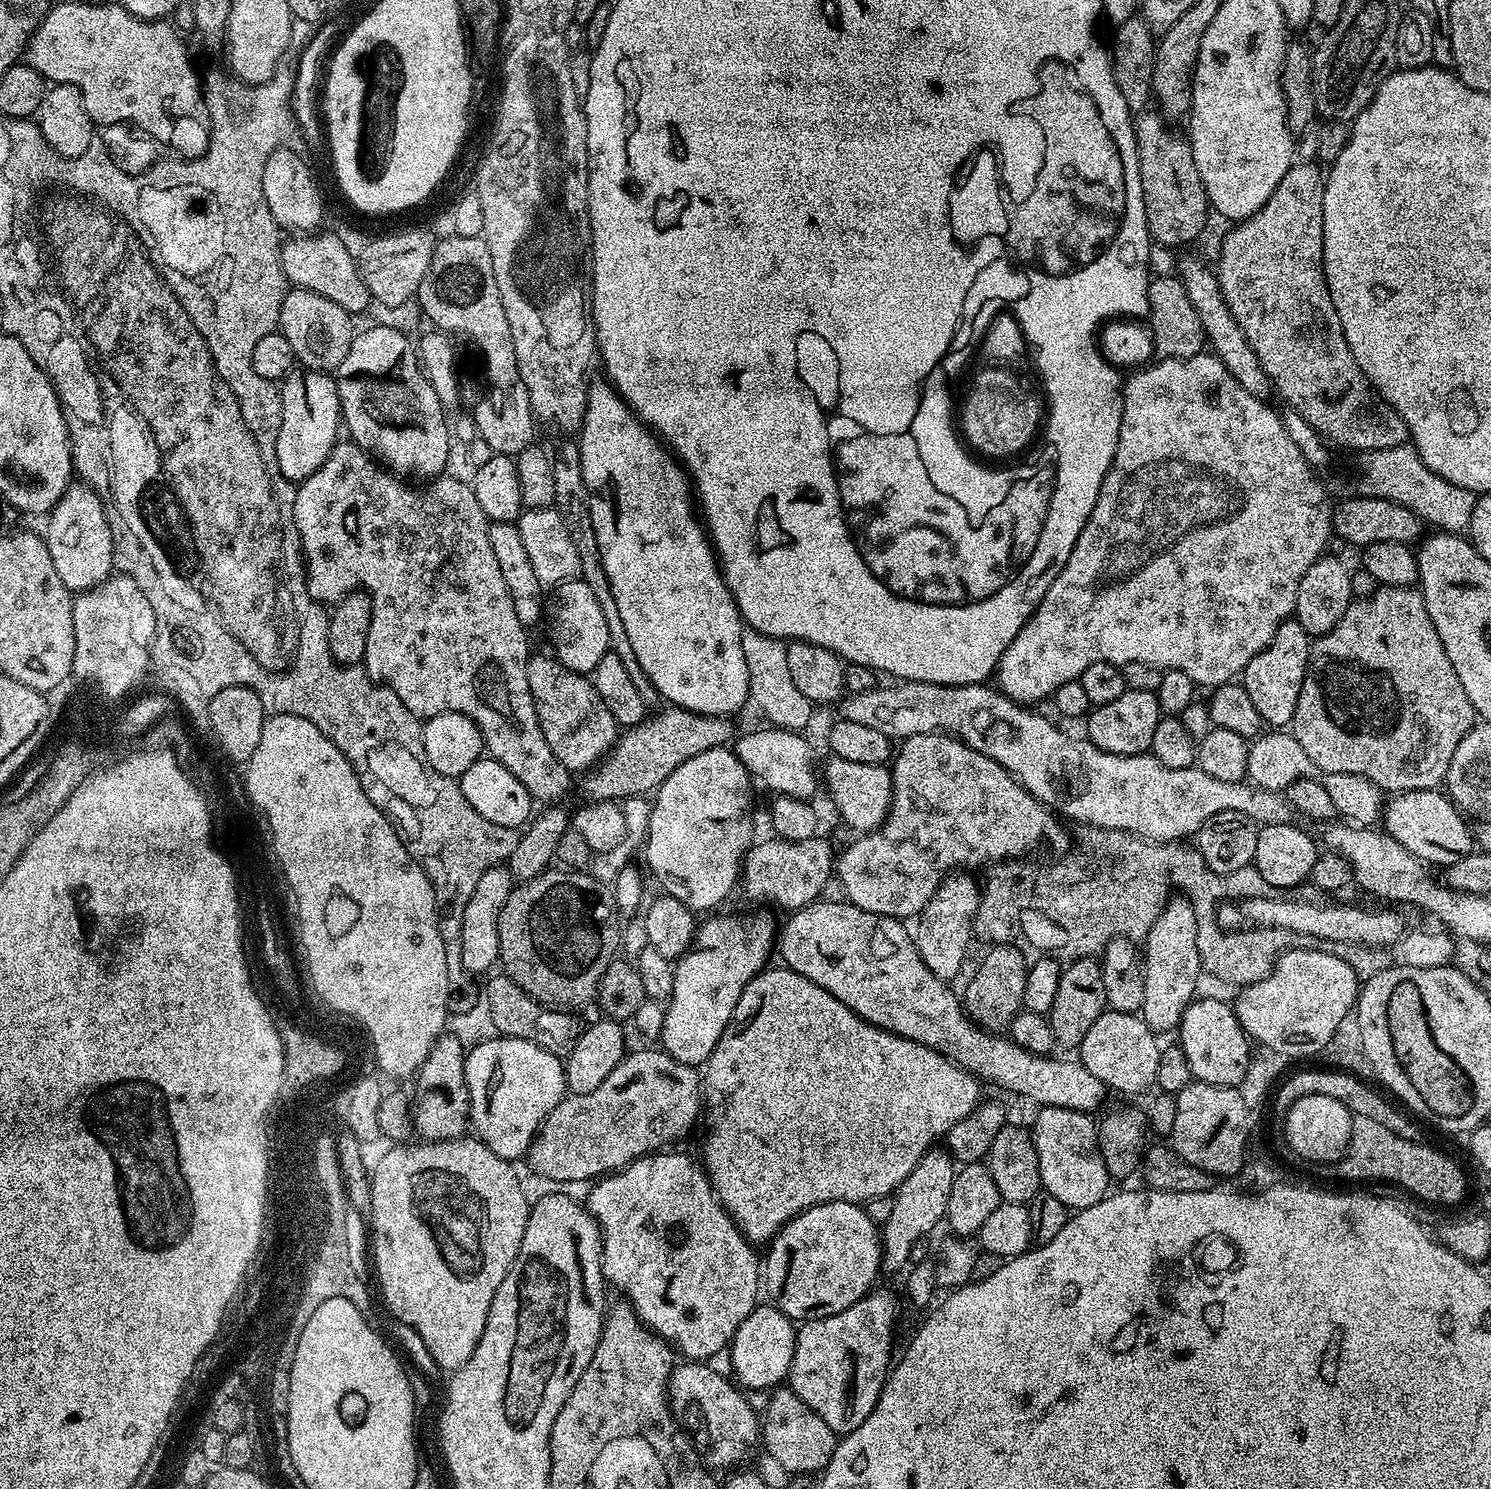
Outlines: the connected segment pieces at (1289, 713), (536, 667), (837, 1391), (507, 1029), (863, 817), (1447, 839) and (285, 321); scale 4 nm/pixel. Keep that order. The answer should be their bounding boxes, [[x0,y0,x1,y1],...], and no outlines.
[[1244,618,1309,730],[526,655,618,774],[786,1290,900,1437],[482,975,582,1057],[822,755,892,833],[1382,788,1473,866],[278,286,353,374]]

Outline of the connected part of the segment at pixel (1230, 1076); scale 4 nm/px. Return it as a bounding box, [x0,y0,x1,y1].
[1178,999,1253,1086]

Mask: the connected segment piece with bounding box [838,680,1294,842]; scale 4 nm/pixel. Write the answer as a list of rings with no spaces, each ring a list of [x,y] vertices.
[[[906,680],[903,682],[896,682],[893,688],[883,688],[877,686],[870,690],[862,692],[848,692],[847,695],[839,701],[838,712],[839,719],[849,720],[850,722],[859,722],[859,724],[870,726],[874,730],[879,730],[880,733],[886,734],[893,741],[903,742],[910,736],[917,736],[918,734],[930,734],[931,732],[946,732],[962,741],[966,746],[970,746],[974,750],[978,750],[982,754],[989,756],[994,762],[998,762],[1003,766],[1007,772],[1012,773],[1020,781],[1020,785],[1030,793],[1034,799],[1040,801],[1041,804],[1047,806],[1053,813],[1061,812],[1068,820],[1077,820],[1080,824],[1089,824],[1092,830],[1111,830],[1114,832],[1126,832],[1129,836],[1135,836],[1141,840],[1149,842],[1180,842],[1185,838],[1192,838],[1197,835],[1200,828],[1212,816],[1218,815],[1219,812],[1241,812],[1246,818],[1250,819],[1257,826],[1265,824],[1291,824],[1294,820],[1294,809],[1288,802],[1287,795],[1271,792],[1270,790],[1262,790],[1257,788],[1251,782],[1224,782],[1221,779],[1212,778],[1210,774],[1206,774],[1197,766],[1190,768],[1183,768],[1182,770],[1170,770],[1170,766],[1162,766],[1162,762],[1158,762],[1158,758],[1154,758],[1150,754],[1141,754],[1139,756],[1123,756],[1122,754],[1110,754],[1106,750],[1102,750],[1098,746],[1094,746],[1091,740],[1081,738],[1079,740],[1076,736],[1071,736],[1068,732],[1063,732],[1056,724],[1051,724],[1044,716],[1039,716],[1036,710],[1031,707],[1017,704],[1003,692],[997,690],[995,687],[988,688],[987,683],[982,684],[927,684],[921,680]]]

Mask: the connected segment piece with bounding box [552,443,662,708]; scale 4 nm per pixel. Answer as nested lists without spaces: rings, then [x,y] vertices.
[[[575,443],[564,444],[560,448],[559,456],[553,459],[554,466],[554,507],[560,513],[562,522],[566,522],[566,530],[570,530],[570,538],[574,541],[574,550],[578,550],[578,562],[580,563],[579,579],[584,580],[590,586],[591,593],[602,608],[603,617],[609,631],[611,651],[622,658],[622,666],[630,673],[634,686],[638,688],[638,694],[644,705],[648,708],[661,701],[661,695],[652,685],[650,678],[638,666],[638,658],[634,658],[634,650],[630,647],[630,638],[626,638],[626,625],[622,623],[622,617],[618,615],[618,606],[614,603],[614,590],[610,590],[610,578],[606,578],[606,570],[602,566],[602,554],[598,550],[598,538],[594,538],[594,526],[590,522],[588,513],[588,495],[586,494],[586,482],[582,482],[582,468],[580,466],[580,450]]]

